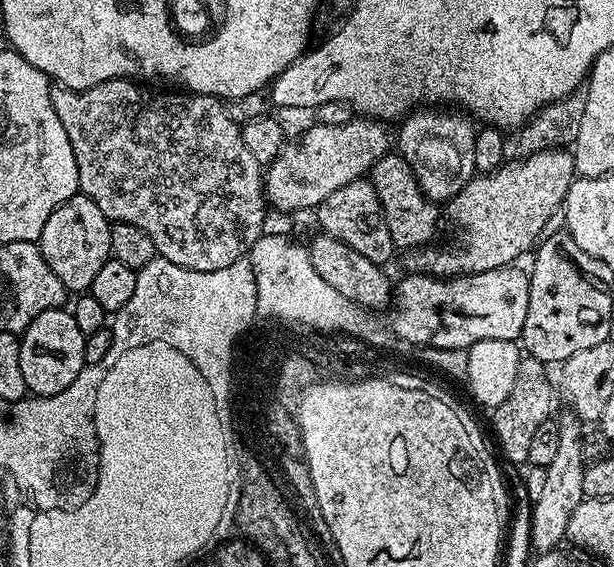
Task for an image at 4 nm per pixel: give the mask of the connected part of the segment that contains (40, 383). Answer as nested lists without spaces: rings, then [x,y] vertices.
[[[65,306],[53,307],[40,313],[40,317],[36,317],[36,321],[32,321],[32,325],[21,332],[18,348],[20,373],[24,373],[27,392],[34,397],[64,393],[64,389],[68,389],[68,385],[80,377],[82,368],[87,366],[84,357],[86,335],[80,333],[73,310]]]

